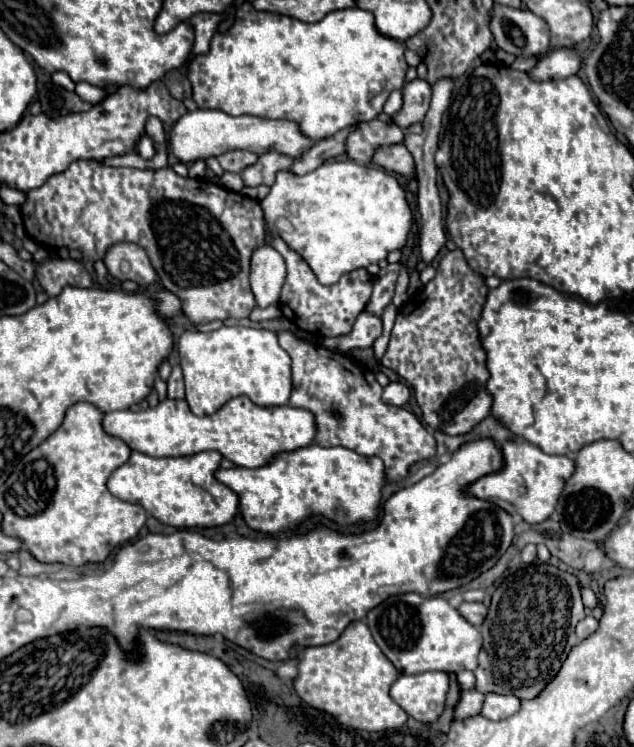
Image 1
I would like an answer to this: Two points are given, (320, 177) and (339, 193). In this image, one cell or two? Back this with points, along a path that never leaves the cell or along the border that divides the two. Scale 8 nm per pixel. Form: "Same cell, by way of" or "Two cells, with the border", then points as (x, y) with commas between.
Same cell, by way of (333, 180)

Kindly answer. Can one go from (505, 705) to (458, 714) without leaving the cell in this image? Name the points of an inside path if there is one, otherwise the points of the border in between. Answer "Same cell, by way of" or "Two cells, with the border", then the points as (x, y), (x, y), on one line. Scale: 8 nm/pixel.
Two cells, with the border (481, 715), (483, 704), (485, 701), (485, 695)

